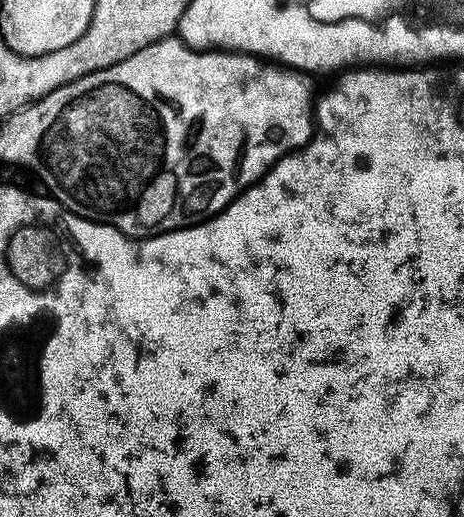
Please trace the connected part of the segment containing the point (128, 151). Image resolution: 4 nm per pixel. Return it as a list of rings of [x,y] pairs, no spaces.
[[[174,35],[136,51],[136,55],[128,55],[115,65],[109,65],[107,69],[86,73],[83,78],[85,81],[100,83],[66,101],[50,121],[46,131],[42,131],[38,139],[38,159],[32,173],[35,178],[46,173],[48,177],[41,181],[45,192],[77,217],[87,217],[101,225],[111,225],[113,229],[119,229],[121,233],[135,239],[157,237],[160,233],[171,233],[173,229],[187,229],[189,225],[198,225],[209,217],[215,217],[230,202],[235,201],[242,190],[250,188],[255,181],[261,179],[280,158],[308,144],[316,132],[316,92],[314,93],[314,85],[310,82],[313,80],[305,72],[283,67],[278,63],[267,63],[244,53],[191,49]]]

